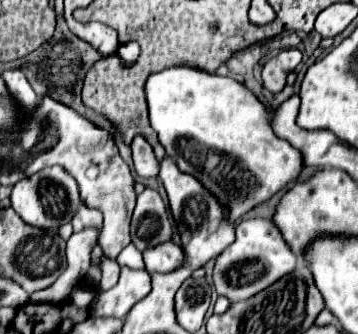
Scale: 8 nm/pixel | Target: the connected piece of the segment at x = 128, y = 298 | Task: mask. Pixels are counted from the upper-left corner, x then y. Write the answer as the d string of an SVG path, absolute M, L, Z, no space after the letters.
M122 268L118 284L94 298L90 316L126 316L130 308L150 292L150 274L146 270Z

